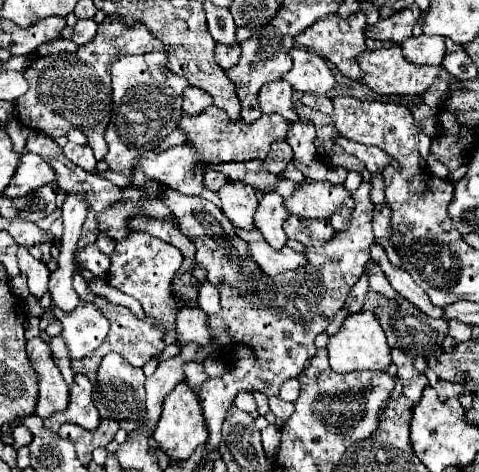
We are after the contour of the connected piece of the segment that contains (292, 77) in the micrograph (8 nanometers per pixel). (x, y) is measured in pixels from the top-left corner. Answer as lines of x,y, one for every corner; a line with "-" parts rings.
302,48
290,50
290,58
294,66
282,80
286,80
296,92
318,96
334,88
334,76
324,58

